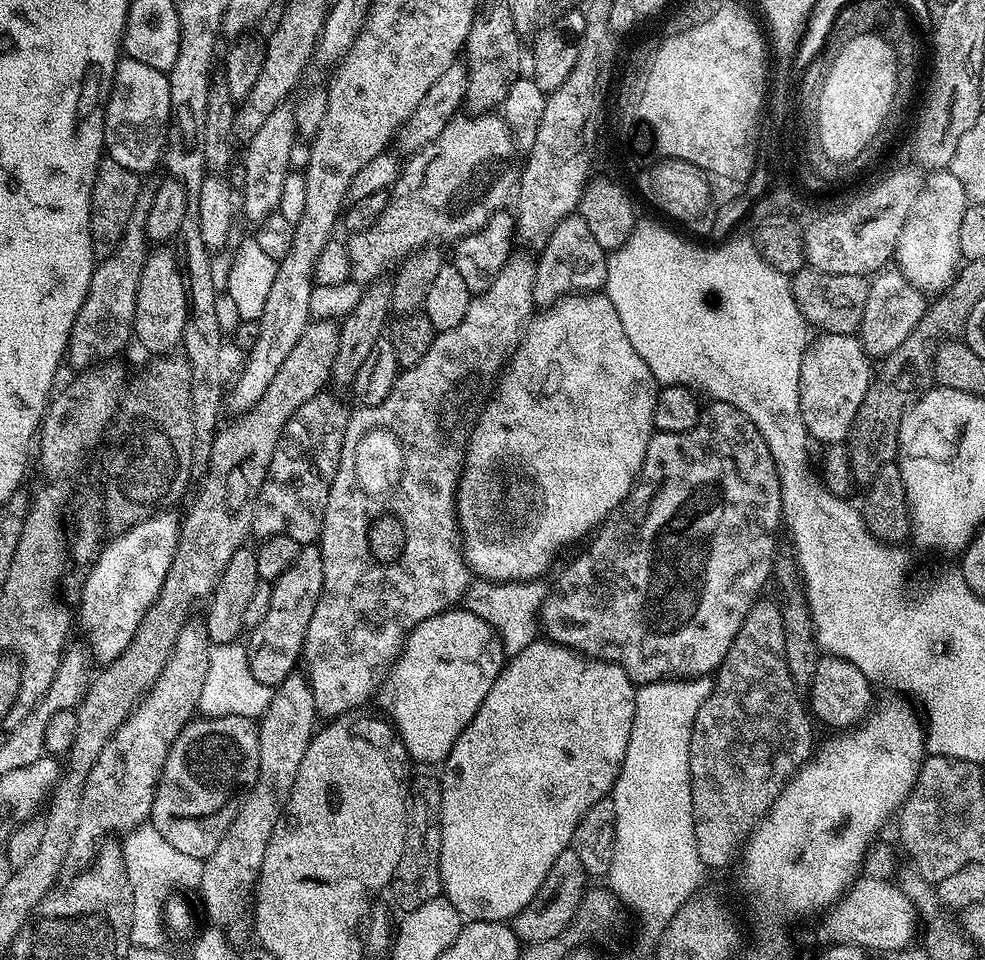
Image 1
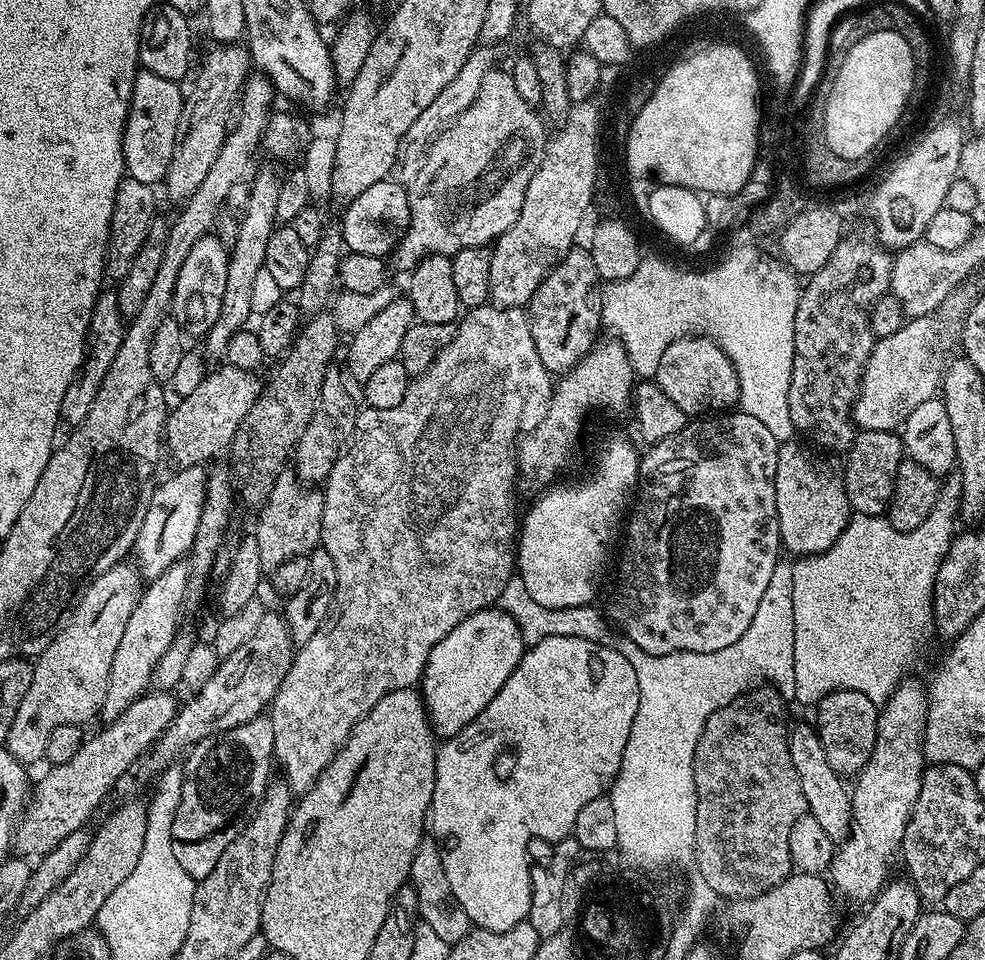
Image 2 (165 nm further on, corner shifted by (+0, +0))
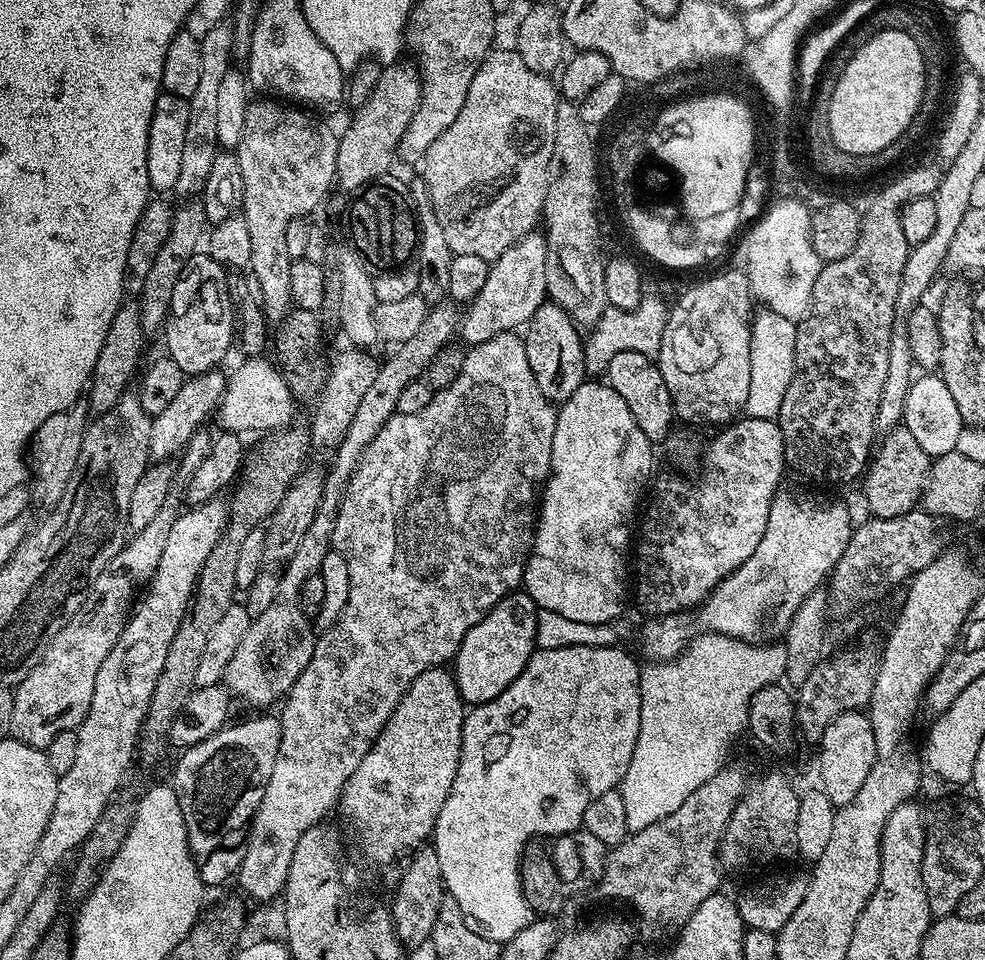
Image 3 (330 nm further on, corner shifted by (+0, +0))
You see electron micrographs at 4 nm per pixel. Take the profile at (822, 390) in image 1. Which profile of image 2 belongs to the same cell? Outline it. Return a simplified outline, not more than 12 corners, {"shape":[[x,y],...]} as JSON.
{"shape":[[938,317],[875,341],[851,409],[899,429],[941,391]]}

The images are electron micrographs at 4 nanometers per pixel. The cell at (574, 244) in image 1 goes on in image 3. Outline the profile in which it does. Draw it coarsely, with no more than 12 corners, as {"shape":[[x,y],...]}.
{"shape":[[545,302],[523,329],[534,382],[551,404],[586,383],[571,314]]}

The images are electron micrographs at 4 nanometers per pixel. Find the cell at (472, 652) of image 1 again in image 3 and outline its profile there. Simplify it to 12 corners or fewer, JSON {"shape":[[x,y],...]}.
{"shape":[[510,592],[462,638],[465,705],[498,698],[537,649],[537,611]]}

